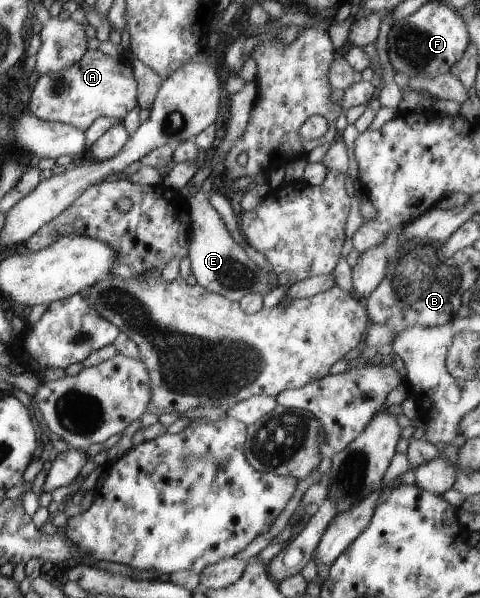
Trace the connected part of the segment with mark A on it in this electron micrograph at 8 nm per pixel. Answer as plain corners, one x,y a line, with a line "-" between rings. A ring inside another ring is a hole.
86,49
69,67
41,74
36,79
25,111
40,120
58,121
83,131
98,117
120,121
136,105
136,82
131,66
118,56
111,57
99,50

